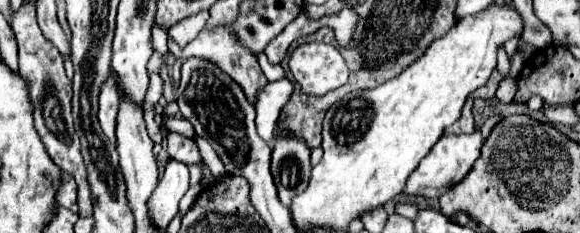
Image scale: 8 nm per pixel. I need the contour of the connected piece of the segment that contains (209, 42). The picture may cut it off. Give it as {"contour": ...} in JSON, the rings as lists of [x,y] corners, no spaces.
{"contour":[[[229,27],[227,29],[217,29],[217,33],[205,33],[201,31],[197,35],[195,41],[191,41],[185,49],[183,49],[183,59],[189,59],[189,57],[199,57],[199,59],[205,59],[205,61],[211,61],[213,65],[217,65],[221,71],[225,71],[237,85],[241,85],[247,101],[251,105],[257,103],[257,95],[259,91],[269,83],[257,63],[257,57],[249,55],[247,49],[241,49],[241,45],[237,45],[237,37],[233,37],[233,33],[229,33]]]}

